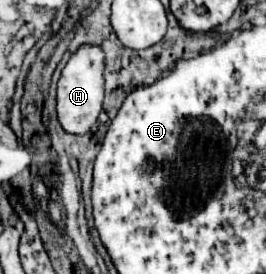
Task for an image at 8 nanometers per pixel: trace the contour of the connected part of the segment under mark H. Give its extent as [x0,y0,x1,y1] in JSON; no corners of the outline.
[58,46,104,134]

